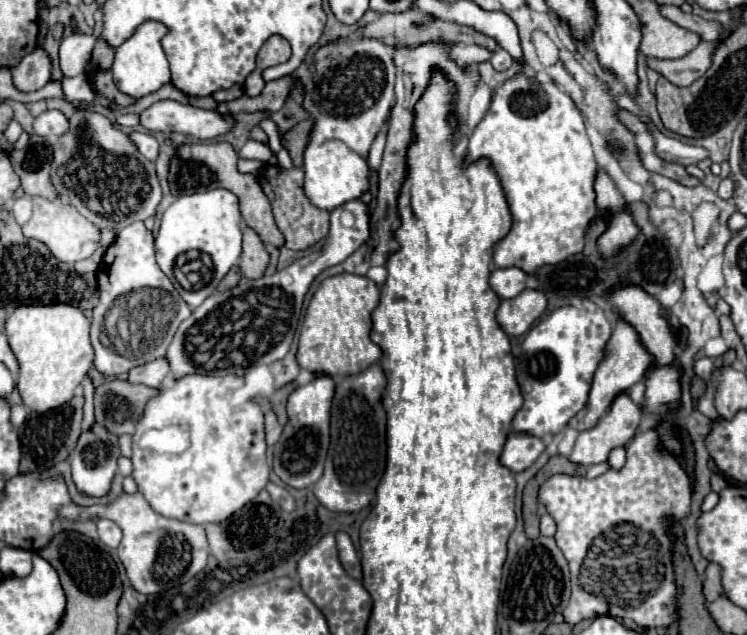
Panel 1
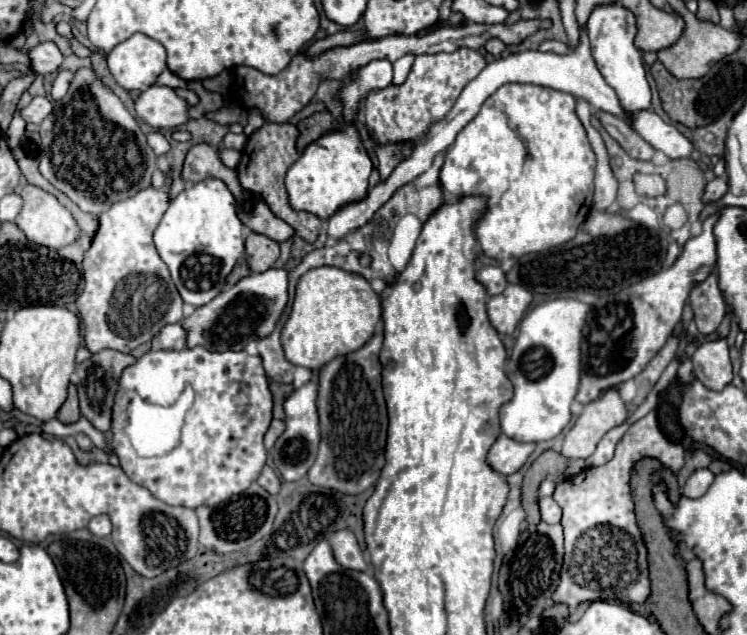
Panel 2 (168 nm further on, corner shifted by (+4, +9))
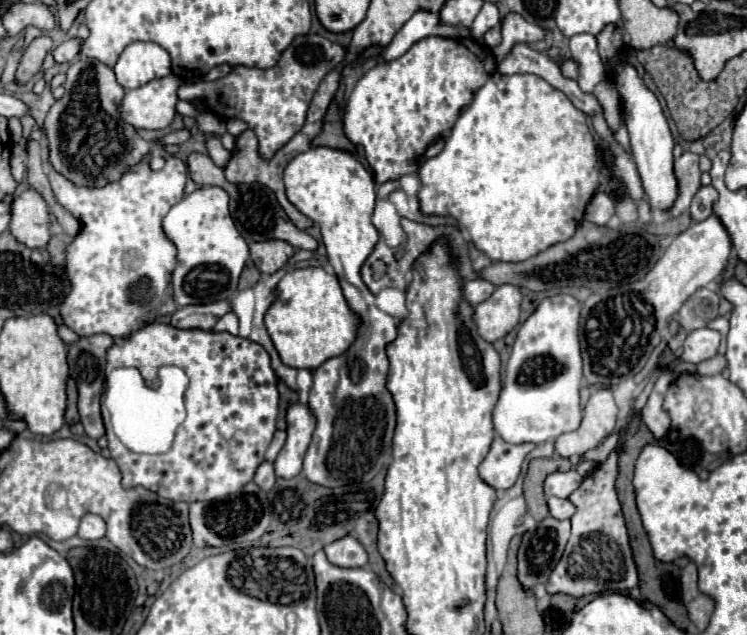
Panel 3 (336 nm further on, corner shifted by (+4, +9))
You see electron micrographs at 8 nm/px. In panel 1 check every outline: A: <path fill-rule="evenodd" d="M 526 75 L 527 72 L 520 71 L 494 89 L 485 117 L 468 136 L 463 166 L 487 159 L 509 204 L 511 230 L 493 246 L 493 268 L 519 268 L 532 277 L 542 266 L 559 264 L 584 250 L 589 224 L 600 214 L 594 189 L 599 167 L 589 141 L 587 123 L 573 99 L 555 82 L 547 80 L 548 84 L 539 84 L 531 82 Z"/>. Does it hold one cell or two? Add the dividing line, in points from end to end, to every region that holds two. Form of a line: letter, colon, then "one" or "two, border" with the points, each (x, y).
A: one

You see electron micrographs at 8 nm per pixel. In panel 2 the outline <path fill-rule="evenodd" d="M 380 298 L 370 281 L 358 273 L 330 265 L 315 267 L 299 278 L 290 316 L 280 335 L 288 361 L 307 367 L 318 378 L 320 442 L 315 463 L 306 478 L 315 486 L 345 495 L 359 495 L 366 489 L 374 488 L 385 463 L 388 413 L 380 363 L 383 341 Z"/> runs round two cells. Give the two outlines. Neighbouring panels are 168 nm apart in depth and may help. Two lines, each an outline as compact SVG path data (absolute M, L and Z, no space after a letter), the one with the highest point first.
M330 265L310 269L297 282L291 313L281 331L285 357L317 374L335 357L358 351L381 329L380 298L358 273Z
M379 329L358 351L335 357L318 370L320 442L308 482L345 495L359 495L374 488L385 463L388 413L382 390L380 350L383 333Z

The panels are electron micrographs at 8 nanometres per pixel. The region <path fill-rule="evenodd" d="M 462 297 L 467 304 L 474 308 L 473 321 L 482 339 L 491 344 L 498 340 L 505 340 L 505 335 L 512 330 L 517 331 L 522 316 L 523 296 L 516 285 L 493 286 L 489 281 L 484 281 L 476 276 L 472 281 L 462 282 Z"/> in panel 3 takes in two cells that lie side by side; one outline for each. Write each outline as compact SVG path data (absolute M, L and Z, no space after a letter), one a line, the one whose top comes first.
M476 276L476 279L472 279L472 281L462 282L462 297L467 301L467 304L475 308L479 303L488 299L495 289L496 286L493 286L489 281L484 281Z
M508 284L496 286L493 294L474 308L473 321L475 321L480 337L494 344L498 340L505 340L505 335L511 329L513 329L512 333L517 331L517 327L520 325L520 316L522 316L522 302L522 292L518 286Z

